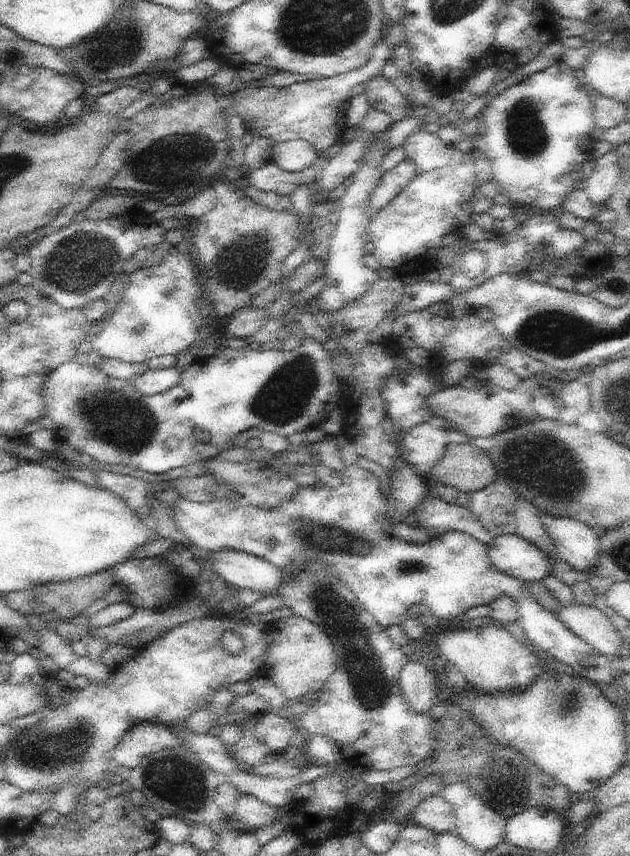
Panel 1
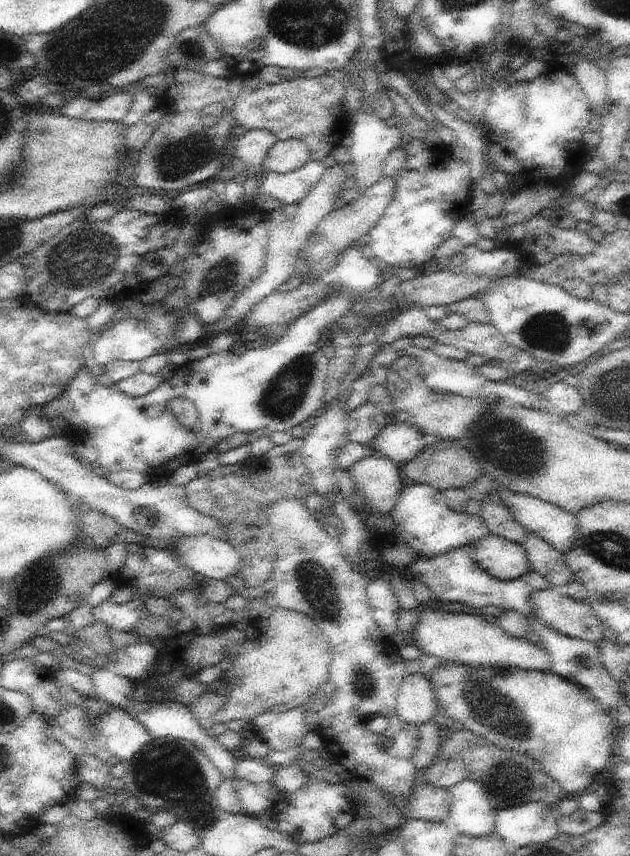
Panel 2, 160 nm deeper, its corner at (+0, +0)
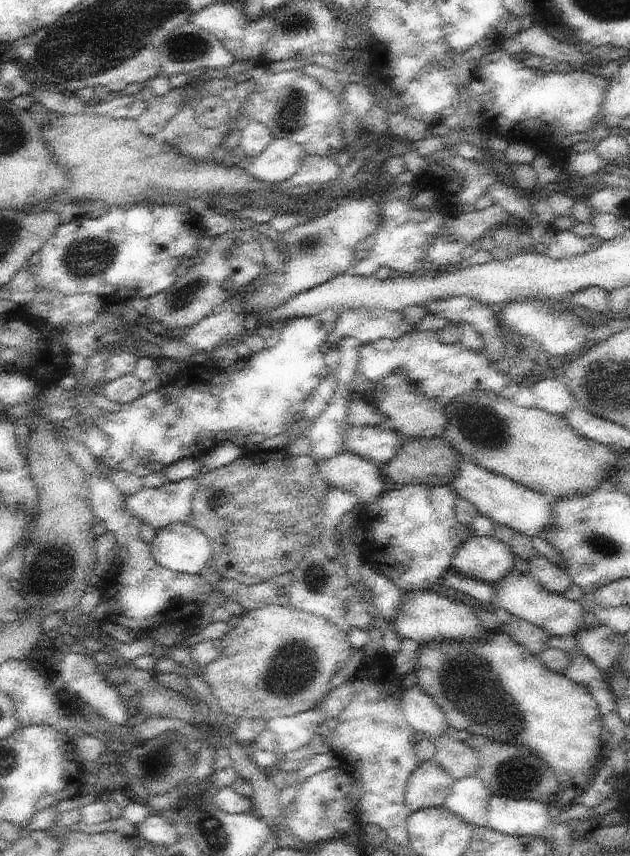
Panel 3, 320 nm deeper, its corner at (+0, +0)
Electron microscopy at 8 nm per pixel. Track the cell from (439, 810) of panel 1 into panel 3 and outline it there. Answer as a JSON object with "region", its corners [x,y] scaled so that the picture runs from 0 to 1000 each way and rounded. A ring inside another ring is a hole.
{"region":[[[689,887],[668,890],[646,914],[644,942],[654,950],[671,944],[705,943],[722,912]]]}

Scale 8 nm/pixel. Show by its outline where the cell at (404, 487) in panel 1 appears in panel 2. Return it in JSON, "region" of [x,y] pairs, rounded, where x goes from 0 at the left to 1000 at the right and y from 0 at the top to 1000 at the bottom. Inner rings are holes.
{"region":[[[613,533],[581,534],[551,549],[557,564],[587,586],[587,597],[619,602],[629,596],[632,577],[644,570],[637,544]]]}

